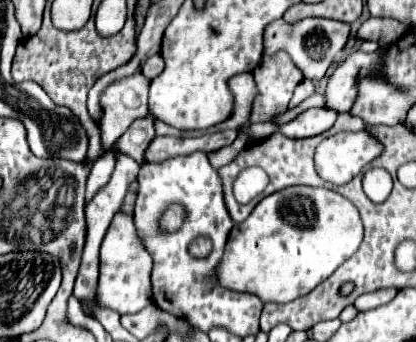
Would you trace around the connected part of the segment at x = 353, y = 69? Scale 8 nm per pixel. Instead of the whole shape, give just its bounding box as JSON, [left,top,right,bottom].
[325,51,381,113]

